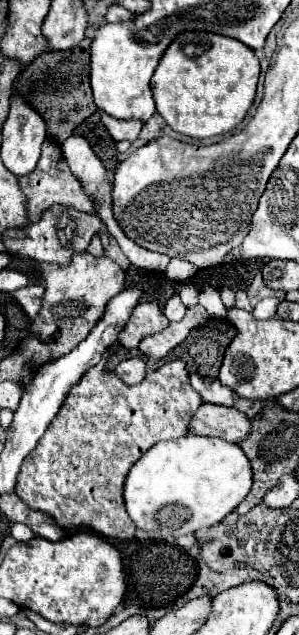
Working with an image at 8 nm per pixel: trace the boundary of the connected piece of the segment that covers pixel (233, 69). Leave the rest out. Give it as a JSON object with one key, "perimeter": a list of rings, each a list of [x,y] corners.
{"perimeter":[[[183,33],[169,45],[151,77],[157,113],[173,131],[193,139],[225,135],[251,109],[259,73],[259,59],[247,45],[213,33]]]}

